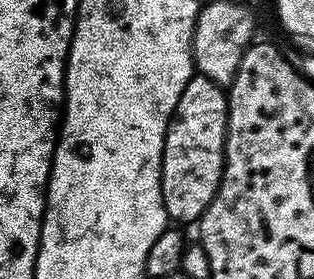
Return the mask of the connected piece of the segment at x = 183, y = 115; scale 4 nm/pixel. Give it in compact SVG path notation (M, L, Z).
M193 75L180 92L180 102L176 102L170 123L165 125L162 141L162 197L166 215L171 221L190 220L197 222L204 210L212 202L222 181L222 167L226 161L226 115L228 114L228 92L223 85L212 82L200 75Z

